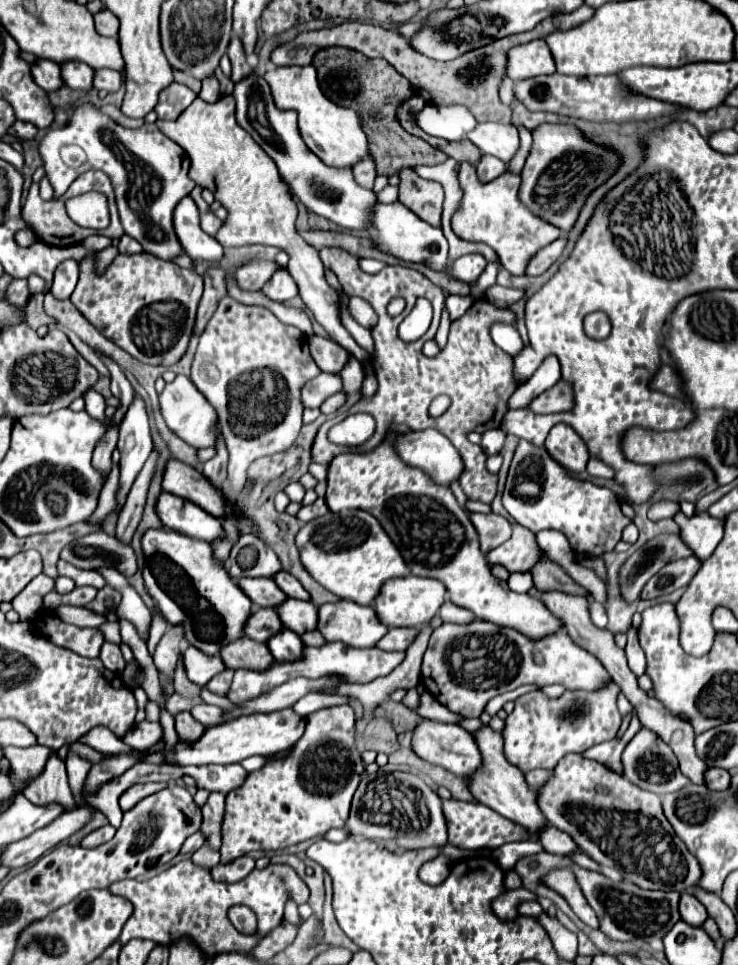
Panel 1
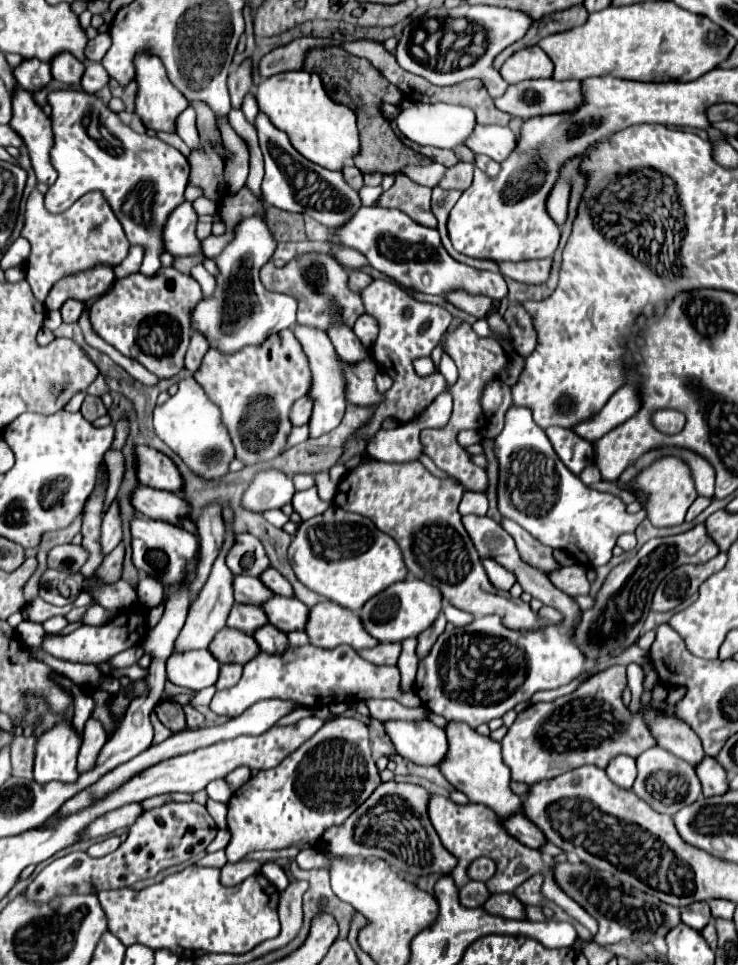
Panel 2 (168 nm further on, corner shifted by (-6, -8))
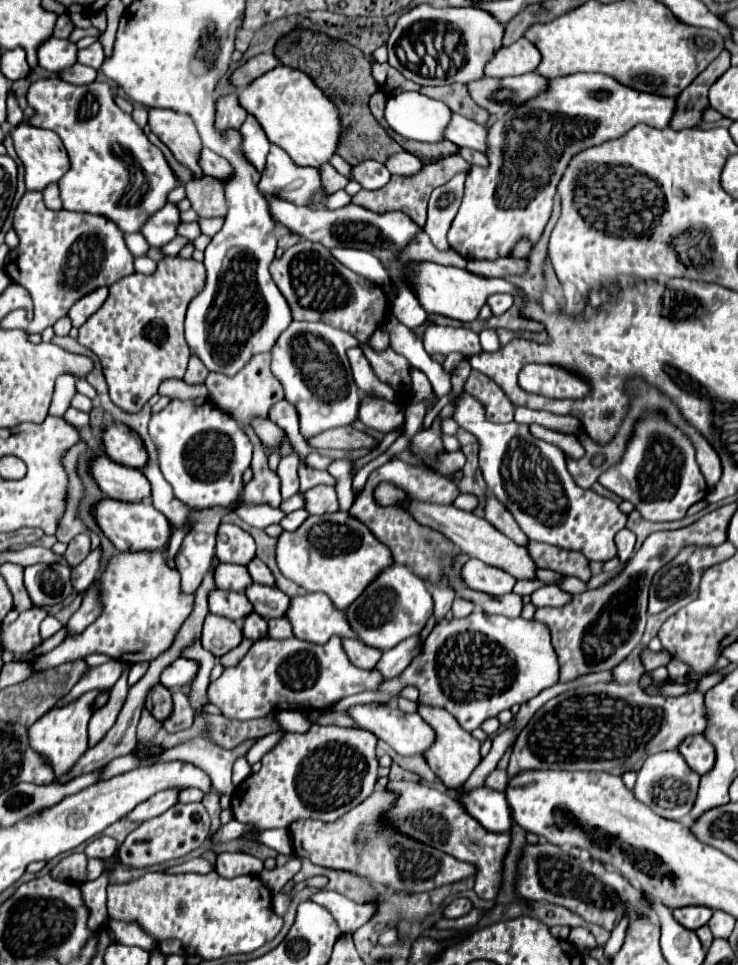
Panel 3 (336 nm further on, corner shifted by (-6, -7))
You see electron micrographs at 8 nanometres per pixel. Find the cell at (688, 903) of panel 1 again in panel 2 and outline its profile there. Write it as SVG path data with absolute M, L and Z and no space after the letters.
M699 902L699 904L689 904L687 908L681 908L681 920L691 926L693 930L703 930L709 922L711 922L711 912L709 912L709 904L707 902Z

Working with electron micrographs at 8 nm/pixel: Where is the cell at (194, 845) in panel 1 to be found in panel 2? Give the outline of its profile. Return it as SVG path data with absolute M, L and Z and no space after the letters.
M219 830L217 832L217 836L215 836L215 840L207 846L207 852L215 852L215 850L223 850L227 844L229 844L229 832L227 830Z

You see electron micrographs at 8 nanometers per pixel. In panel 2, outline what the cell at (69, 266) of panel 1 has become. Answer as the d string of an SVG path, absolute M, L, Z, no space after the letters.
M67 300L63 306L61 306L61 316L63 316L63 322L77 322L79 316L81 316L81 310L83 310L83 302L81 300Z

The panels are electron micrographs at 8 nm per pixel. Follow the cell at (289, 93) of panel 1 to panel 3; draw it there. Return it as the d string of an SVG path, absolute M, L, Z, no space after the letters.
M277 65L239 89L237 97L239 105L259 121L269 143L281 147L295 165L319 167L333 157L341 133L337 107L303 71Z

